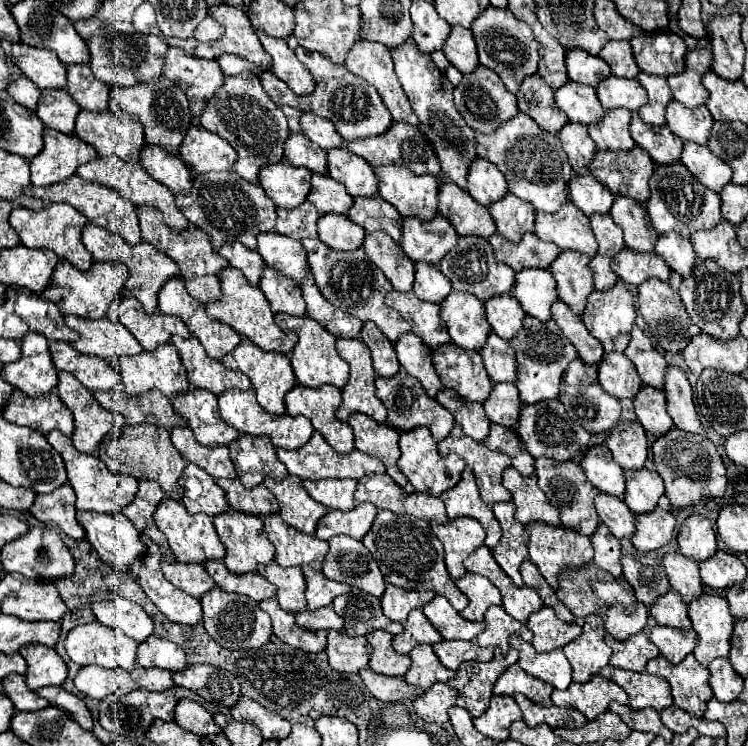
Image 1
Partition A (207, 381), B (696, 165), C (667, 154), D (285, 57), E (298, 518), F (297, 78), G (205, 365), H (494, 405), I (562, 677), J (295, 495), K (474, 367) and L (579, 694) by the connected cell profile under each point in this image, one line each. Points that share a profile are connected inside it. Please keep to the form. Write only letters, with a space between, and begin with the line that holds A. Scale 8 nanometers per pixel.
A G
B
C
D F
E J
H
I
K
L

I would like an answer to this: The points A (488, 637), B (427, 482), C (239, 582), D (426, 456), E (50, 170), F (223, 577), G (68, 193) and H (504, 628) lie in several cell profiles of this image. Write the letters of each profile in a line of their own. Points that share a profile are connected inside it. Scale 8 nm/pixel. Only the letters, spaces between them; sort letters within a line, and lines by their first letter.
A H
B D
C F
E
G

